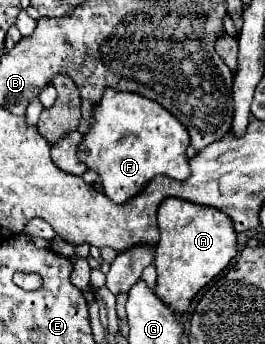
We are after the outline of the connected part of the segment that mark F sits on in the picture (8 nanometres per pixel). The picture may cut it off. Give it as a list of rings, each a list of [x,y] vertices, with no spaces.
[[[107,87],[101,101],[93,105],[89,131],[81,137],[77,159],[97,173],[97,183],[101,183],[103,193],[113,203],[123,203],[137,195],[155,175],[167,175],[177,181],[187,179],[187,145],[189,135],[185,127],[159,103]]]

